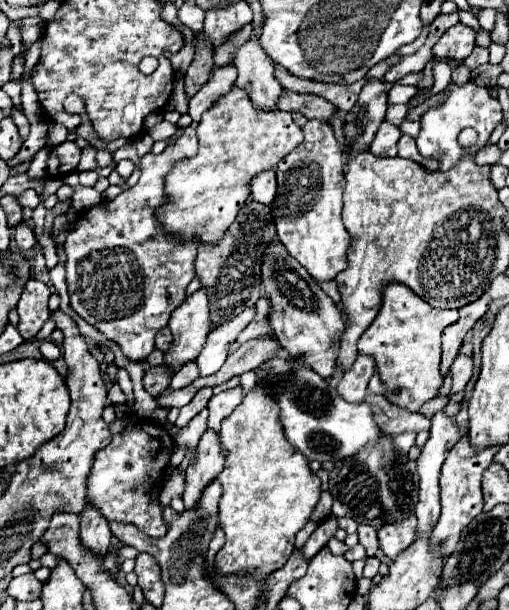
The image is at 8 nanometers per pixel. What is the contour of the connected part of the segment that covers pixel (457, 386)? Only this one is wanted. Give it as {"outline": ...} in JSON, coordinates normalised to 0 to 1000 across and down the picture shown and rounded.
{"outline":[[[904,579],[892,592],[892,598],[884,602],[888,615],[892,615],[892,631],[888,631],[888,644],[884,654],[888,657],[908,657],[912,654],[912,634],[919,631],[927,608],[931,608],[931,592],[927,592],[927,579],[912,582]]]}

